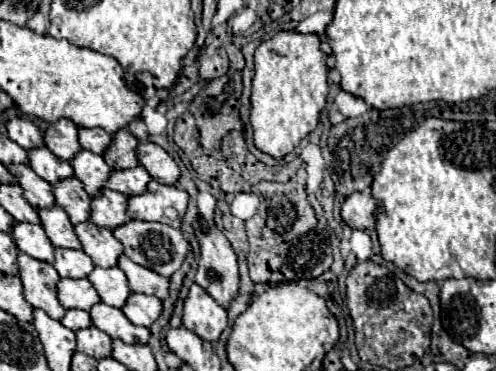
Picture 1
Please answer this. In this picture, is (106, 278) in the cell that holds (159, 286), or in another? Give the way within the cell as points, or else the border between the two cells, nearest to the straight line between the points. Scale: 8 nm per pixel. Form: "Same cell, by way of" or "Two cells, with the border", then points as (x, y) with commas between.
Two cells, with the border (118, 266), (126, 274), (126, 277), (128, 278), (130, 284), (130, 289), (133, 292)

